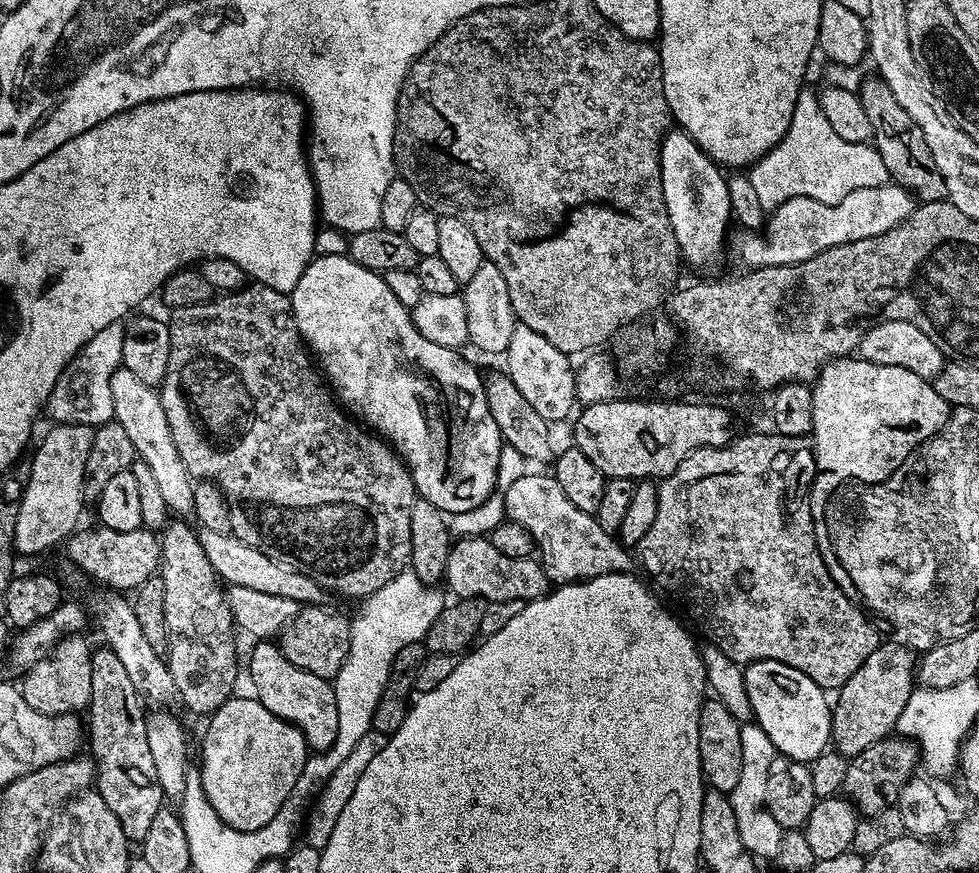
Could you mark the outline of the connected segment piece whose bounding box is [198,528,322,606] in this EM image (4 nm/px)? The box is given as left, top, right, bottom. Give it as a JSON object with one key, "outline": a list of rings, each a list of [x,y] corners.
{"outline":[[[200,528],[198,535],[202,550],[206,550],[206,558],[210,558],[210,566],[214,566],[216,575],[225,585],[246,586],[249,590],[262,590],[262,594],[282,594],[282,598],[294,598],[301,606],[316,606],[321,603],[320,583],[307,571],[289,566],[283,559],[265,552],[262,548],[250,546],[227,532]]]}

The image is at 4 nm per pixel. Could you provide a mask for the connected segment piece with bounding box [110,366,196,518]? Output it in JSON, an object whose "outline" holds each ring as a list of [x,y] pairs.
{"outline":[[[121,366],[114,378],[110,378],[110,394],[114,397],[114,414],[112,419],[119,422],[134,442],[139,461],[150,466],[160,493],[166,500],[169,513],[180,518],[191,517],[194,513],[194,477],[182,466],[178,446],[174,446],[174,434],[170,434],[170,422],[166,422],[166,410],[162,410],[160,393],[155,388],[146,386],[131,370]]]}

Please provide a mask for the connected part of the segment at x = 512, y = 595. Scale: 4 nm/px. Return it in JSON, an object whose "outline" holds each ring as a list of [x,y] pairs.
{"outline":[[[472,536],[469,540],[457,539],[452,545],[452,552],[448,556],[448,570],[446,573],[446,588],[453,597],[465,600],[471,596],[480,596],[486,601],[494,600],[523,600],[525,602],[530,600],[539,600],[542,596],[547,596],[550,591],[550,581],[548,575],[544,572],[544,565],[540,563],[539,559],[536,558],[506,558],[506,554],[502,554],[499,550],[494,550],[491,539],[484,538],[484,540],[479,540],[478,537]]]}

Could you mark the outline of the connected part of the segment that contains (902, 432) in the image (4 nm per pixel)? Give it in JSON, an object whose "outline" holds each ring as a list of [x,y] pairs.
{"outline":[[[859,358],[830,360],[820,369],[811,389],[813,426],[810,443],[816,461],[816,476],[812,479],[810,499],[816,514],[820,513],[837,488],[849,482],[877,484],[888,479],[919,444],[938,434],[942,426],[948,424],[950,415],[950,406],[935,383],[902,366],[878,366],[878,362],[866,362]]]}

